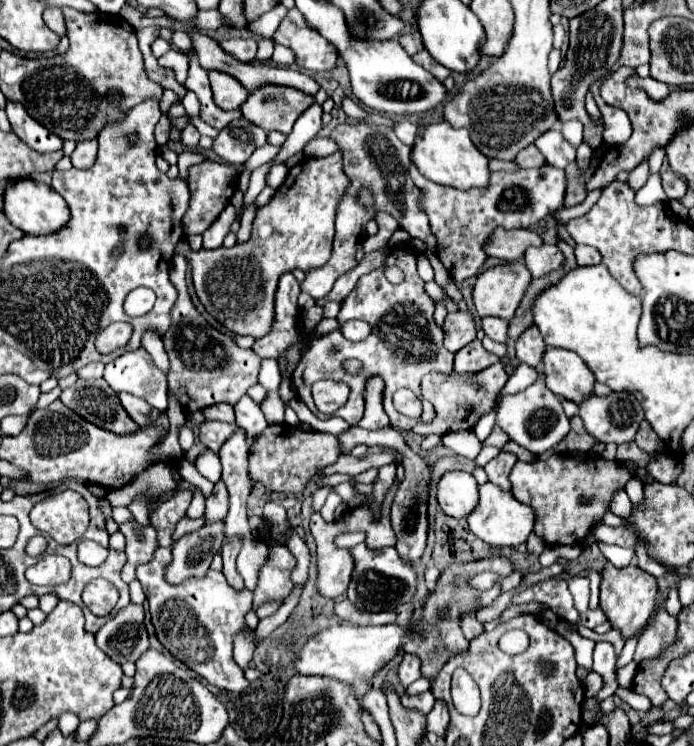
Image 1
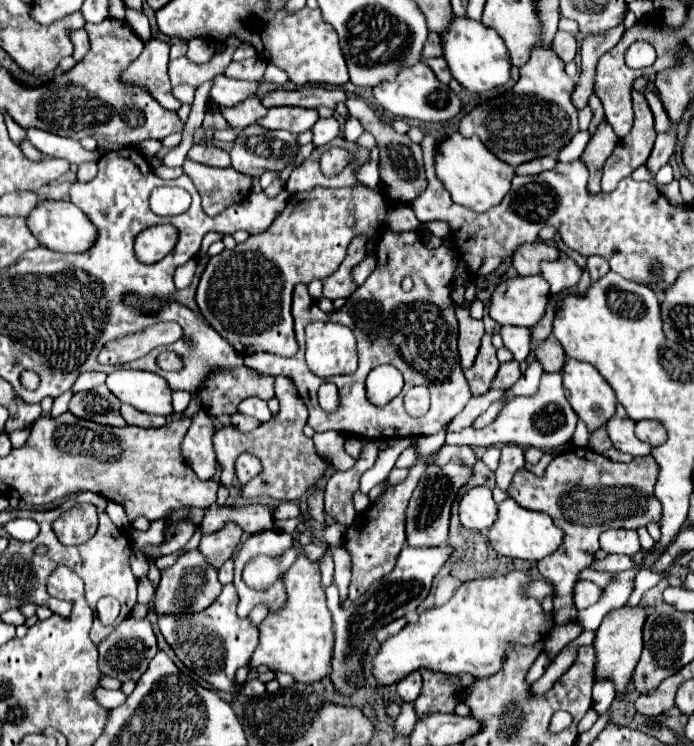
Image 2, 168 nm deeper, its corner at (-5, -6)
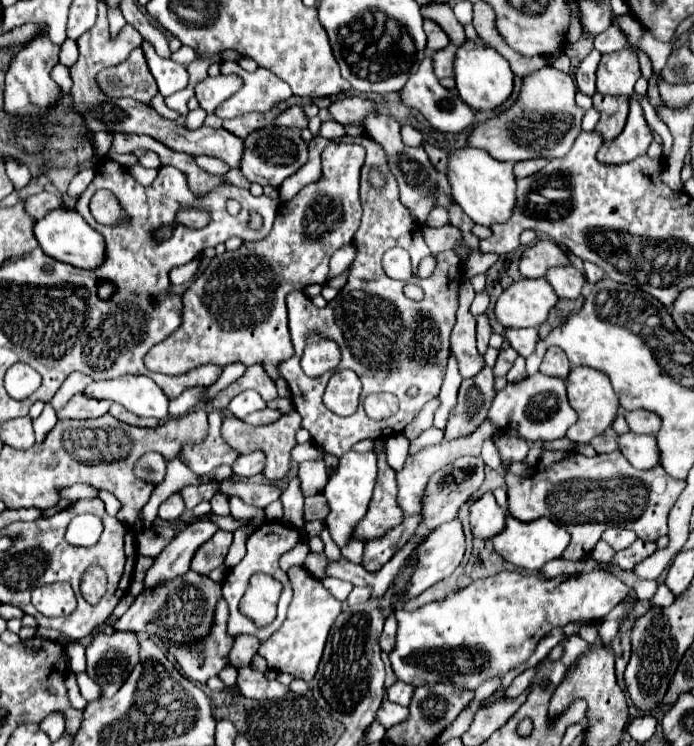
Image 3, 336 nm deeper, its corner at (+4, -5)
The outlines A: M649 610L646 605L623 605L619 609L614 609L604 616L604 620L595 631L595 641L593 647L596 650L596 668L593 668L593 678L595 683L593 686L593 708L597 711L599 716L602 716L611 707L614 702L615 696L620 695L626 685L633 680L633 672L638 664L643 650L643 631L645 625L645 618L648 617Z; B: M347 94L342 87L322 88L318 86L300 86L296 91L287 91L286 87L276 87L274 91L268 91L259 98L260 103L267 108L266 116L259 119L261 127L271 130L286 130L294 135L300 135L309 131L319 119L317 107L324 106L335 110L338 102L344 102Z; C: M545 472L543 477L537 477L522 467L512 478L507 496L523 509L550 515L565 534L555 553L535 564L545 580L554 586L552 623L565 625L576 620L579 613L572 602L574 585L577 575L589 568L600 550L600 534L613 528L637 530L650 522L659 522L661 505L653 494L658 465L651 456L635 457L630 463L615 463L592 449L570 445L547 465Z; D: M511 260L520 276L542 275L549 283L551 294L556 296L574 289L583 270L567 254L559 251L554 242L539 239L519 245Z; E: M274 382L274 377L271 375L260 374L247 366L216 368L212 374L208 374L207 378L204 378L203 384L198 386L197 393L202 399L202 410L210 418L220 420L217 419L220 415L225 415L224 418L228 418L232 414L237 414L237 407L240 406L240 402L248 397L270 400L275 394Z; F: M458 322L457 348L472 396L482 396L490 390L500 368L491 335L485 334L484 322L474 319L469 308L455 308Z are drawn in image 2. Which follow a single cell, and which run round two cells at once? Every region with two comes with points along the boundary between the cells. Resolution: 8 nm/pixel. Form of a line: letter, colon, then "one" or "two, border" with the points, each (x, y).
A: two, border (596, 681), (602, 679), (610, 680), (617, 694)
B: two, border (267, 108), (278, 105), (294, 105), (315, 109)
C: one
D: two, border (562, 253), (558, 258), (542, 261), (539, 264), (539, 273)
E: one
F: two, border (484, 333), (481, 336), (474, 362), (470, 367), (463, 368)

